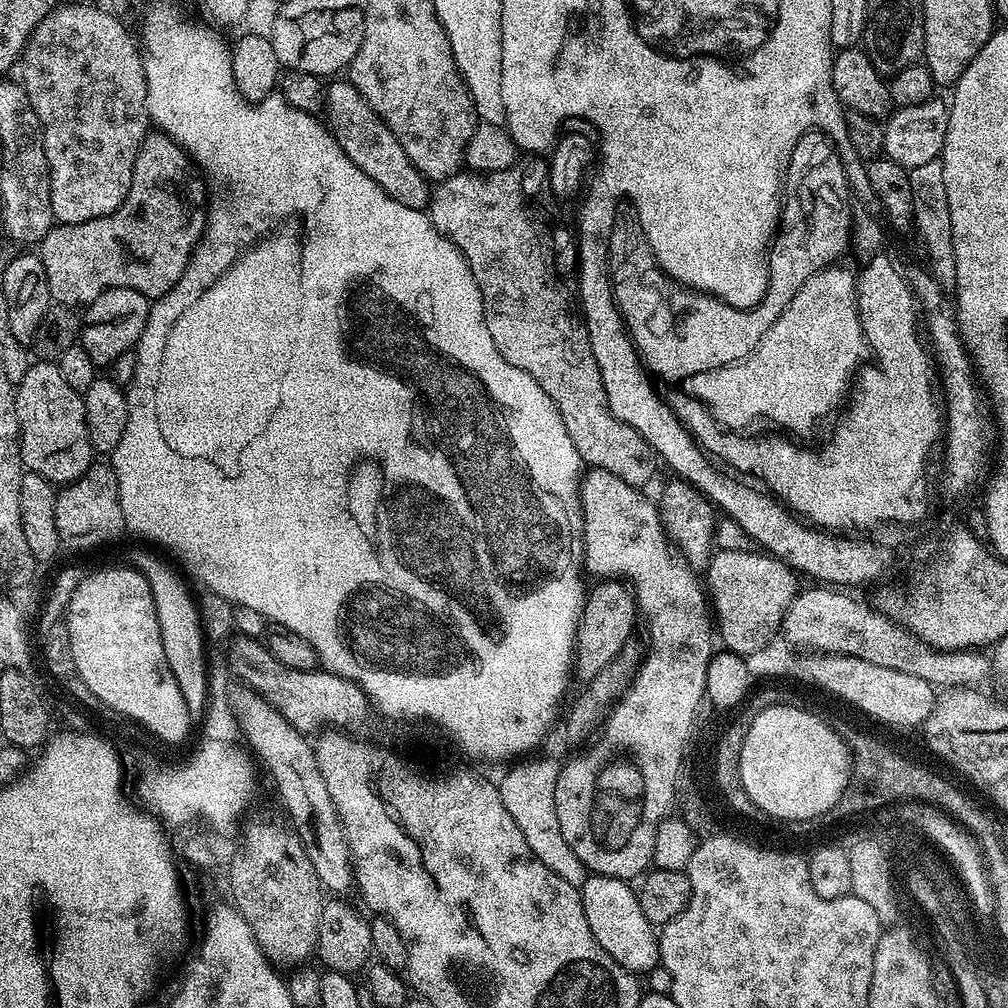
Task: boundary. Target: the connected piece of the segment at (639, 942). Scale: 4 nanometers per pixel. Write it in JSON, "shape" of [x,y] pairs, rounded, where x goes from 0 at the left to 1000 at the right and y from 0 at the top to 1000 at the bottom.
{"shape":[[[585,867],[574,883],[585,927],[589,927],[593,938],[622,964],[642,966],[650,962],[655,956],[655,931],[641,907],[637,907],[632,882],[622,873]]]}

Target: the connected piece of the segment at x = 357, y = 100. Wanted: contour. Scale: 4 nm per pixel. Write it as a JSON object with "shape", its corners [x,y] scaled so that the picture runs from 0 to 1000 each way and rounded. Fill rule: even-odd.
{"shape":[[[333,77],[323,87],[323,122],[326,131],[339,145],[341,154],[347,157],[357,171],[365,174],[390,202],[407,204],[418,208],[424,207],[429,197],[427,181],[407,161],[403,149],[391,137],[389,130],[378,121],[373,110],[355,93],[355,89],[343,77]]]}

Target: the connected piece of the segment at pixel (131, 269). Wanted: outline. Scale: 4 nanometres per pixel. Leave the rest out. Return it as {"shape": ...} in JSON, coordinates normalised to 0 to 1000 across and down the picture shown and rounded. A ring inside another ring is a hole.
{"shape":[[[148,130],[139,143],[139,152],[135,154],[129,188],[121,204],[107,214],[89,220],[56,222],[40,239],[38,253],[42,264],[46,264],[46,280],[50,280],[53,299],[78,307],[91,302],[97,292],[110,286],[137,288],[137,292],[148,296],[163,294],[170,288],[186,268],[204,221],[200,202],[198,206],[198,194],[187,176],[189,171],[192,171],[192,164],[182,147],[162,131]]]}

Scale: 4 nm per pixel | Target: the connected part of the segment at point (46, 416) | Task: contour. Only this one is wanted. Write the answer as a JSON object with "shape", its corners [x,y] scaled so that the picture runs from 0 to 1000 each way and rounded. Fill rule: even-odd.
{"shape":[[[56,359],[29,360],[20,381],[15,382],[16,414],[20,424],[20,458],[27,467],[46,474],[54,482],[63,482],[75,476],[93,458],[93,445],[85,427],[82,392],[73,387],[62,375]]]}

